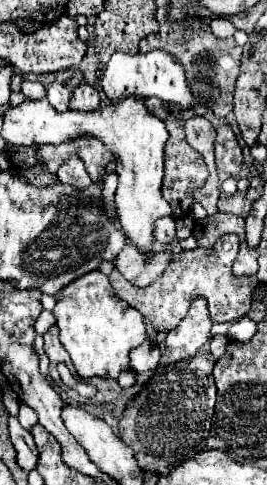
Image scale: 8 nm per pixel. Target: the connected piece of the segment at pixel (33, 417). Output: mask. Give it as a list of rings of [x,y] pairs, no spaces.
[[[21,404],[17,418],[19,418],[19,422],[21,422],[21,426],[23,426],[25,430],[31,430],[31,428],[37,424],[37,414],[35,414],[35,410],[33,410],[31,406],[27,406],[27,404]]]

